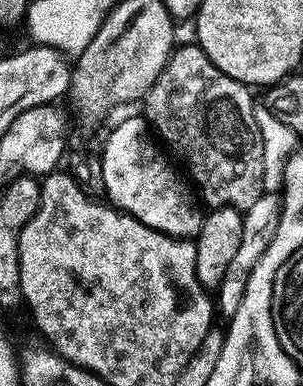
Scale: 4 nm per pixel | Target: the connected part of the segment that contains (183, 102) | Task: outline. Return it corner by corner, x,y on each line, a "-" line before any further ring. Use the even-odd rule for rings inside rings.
178,45
171,51
170,60
166,62
160,77
156,77
152,89
144,96
144,104
146,103
144,118
147,124
153,128
156,135
158,130
157,138
167,148
170,146
186,162
191,175
189,178
192,183
194,178
193,186
200,192
201,202
207,208
235,207
237,211
245,212
264,192
262,178
265,180
268,172
260,129
254,116
256,100
250,94
252,91
247,84
223,75
220,69
216,69
216,65
212,65
212,61
204,54
201,47

